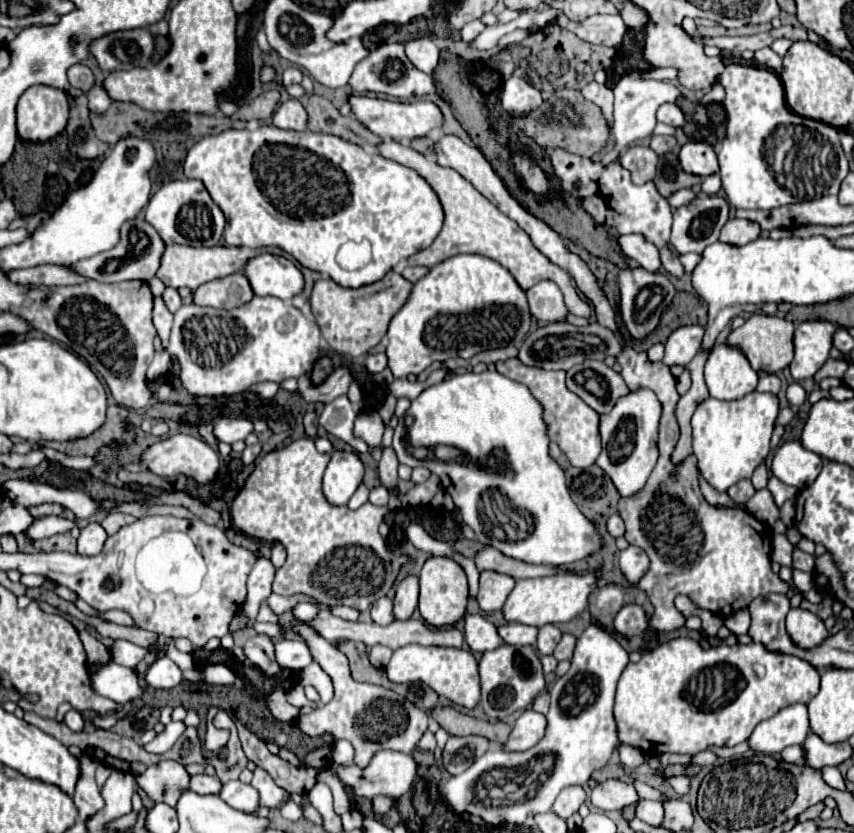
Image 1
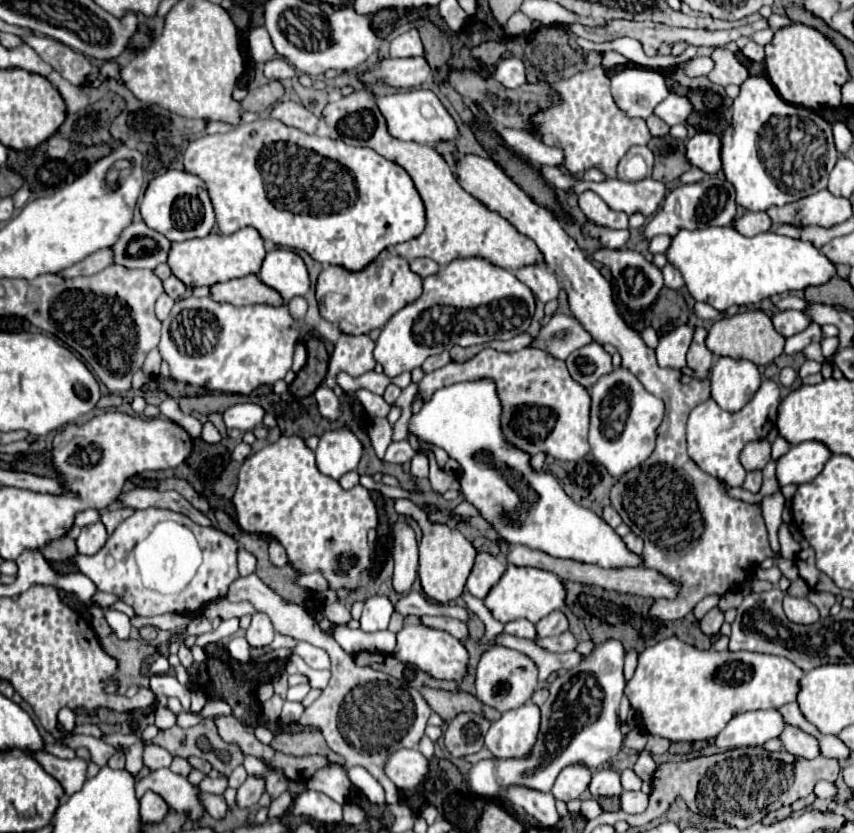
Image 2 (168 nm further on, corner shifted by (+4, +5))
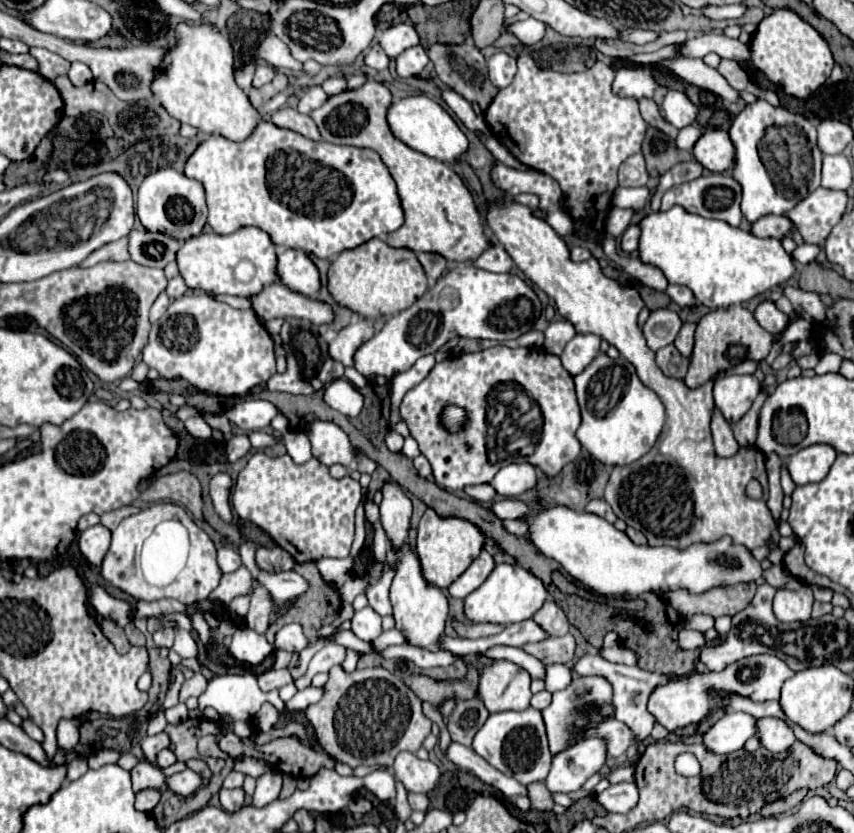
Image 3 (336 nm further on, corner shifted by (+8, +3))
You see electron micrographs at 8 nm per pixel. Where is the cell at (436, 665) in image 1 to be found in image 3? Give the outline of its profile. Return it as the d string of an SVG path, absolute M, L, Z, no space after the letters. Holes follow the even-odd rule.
M409 542L395 548L393 544L387 546L387 564L395 570L393 584L391 584L391 604L397 628L407 636L411 646L419 646L431 652L439 650L439 638L443 636L445 620L447 620L447 598L441 588L431 588L427 580L423 580L423 570L419 564L417 554L411 550Z

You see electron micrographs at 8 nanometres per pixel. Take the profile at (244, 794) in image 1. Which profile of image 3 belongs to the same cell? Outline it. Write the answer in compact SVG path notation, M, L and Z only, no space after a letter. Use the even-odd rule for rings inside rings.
M185 768L179 774L167 776L167 788L175 794L181 794L181 796L193 794L199 786L201 786L201 776L195 774L193 770L189 770L189 768Z

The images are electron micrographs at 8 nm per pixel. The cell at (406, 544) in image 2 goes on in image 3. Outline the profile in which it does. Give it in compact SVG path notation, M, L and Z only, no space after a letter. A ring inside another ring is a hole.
M387 480L381 492L383 492L383 500L379 504L381 524L387 532L387 538L395 546L401 546L407 540L407 530L411 520L411 500L405 494L405 490L393 480Z

